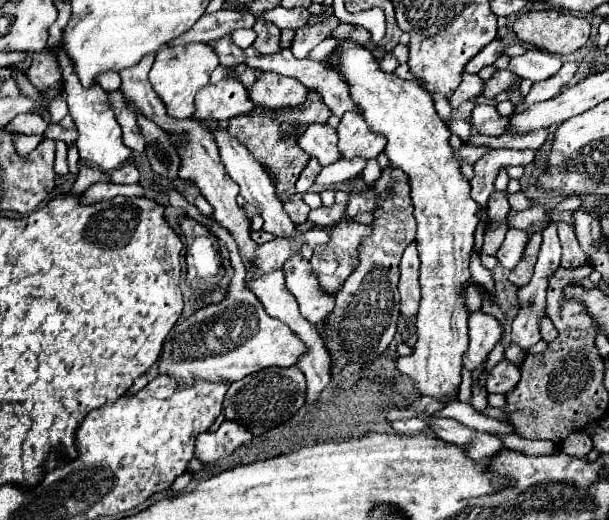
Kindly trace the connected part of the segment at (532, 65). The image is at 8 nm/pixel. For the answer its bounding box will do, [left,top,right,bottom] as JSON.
[509,49,563,83]

